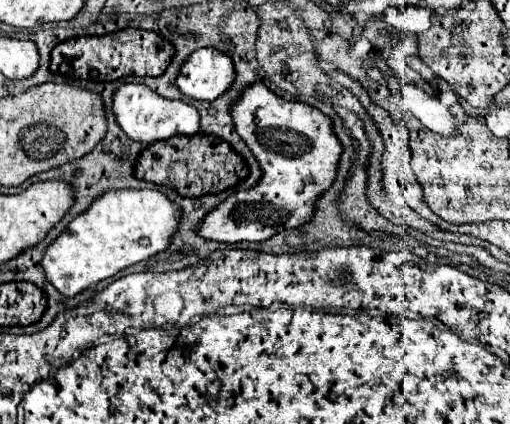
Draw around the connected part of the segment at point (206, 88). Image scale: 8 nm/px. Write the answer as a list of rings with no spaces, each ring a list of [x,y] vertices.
[[[206,47],[188,55],[174,85],[190,99],[214,101],[232,85],[232,79],[232,59],[212,47]]]

